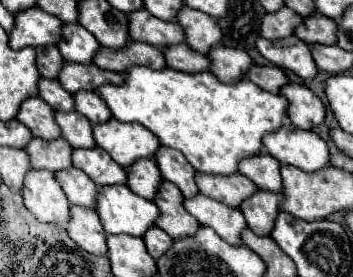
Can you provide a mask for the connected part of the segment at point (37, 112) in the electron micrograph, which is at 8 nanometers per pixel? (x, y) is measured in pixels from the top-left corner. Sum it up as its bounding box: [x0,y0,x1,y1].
[17,98,61,140]

